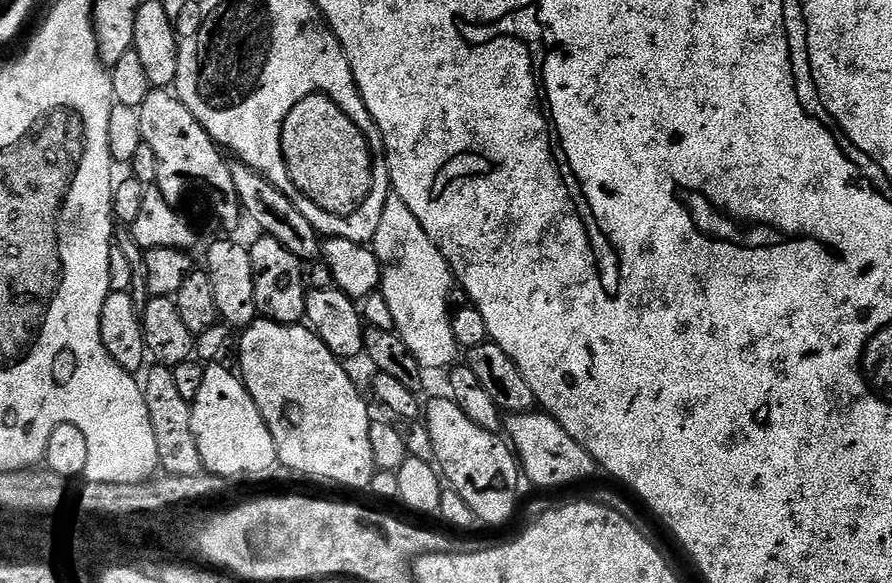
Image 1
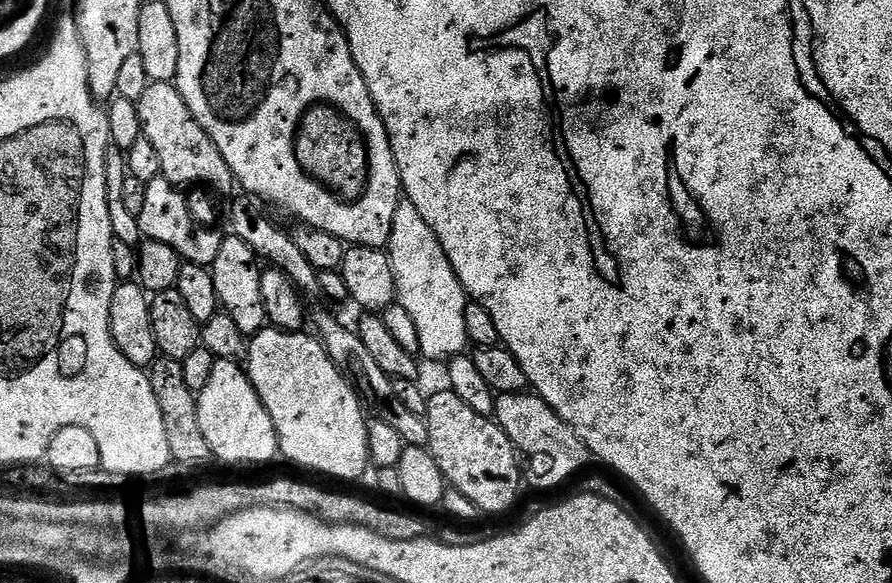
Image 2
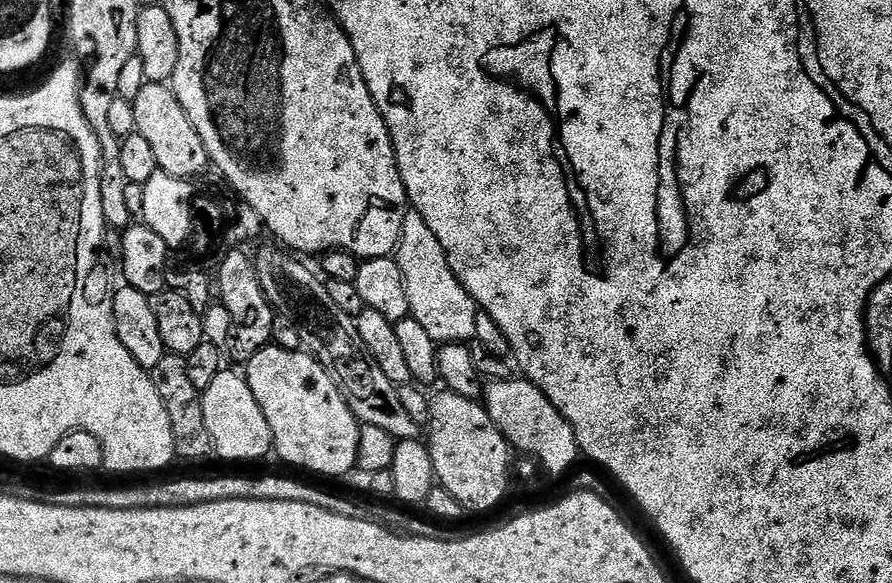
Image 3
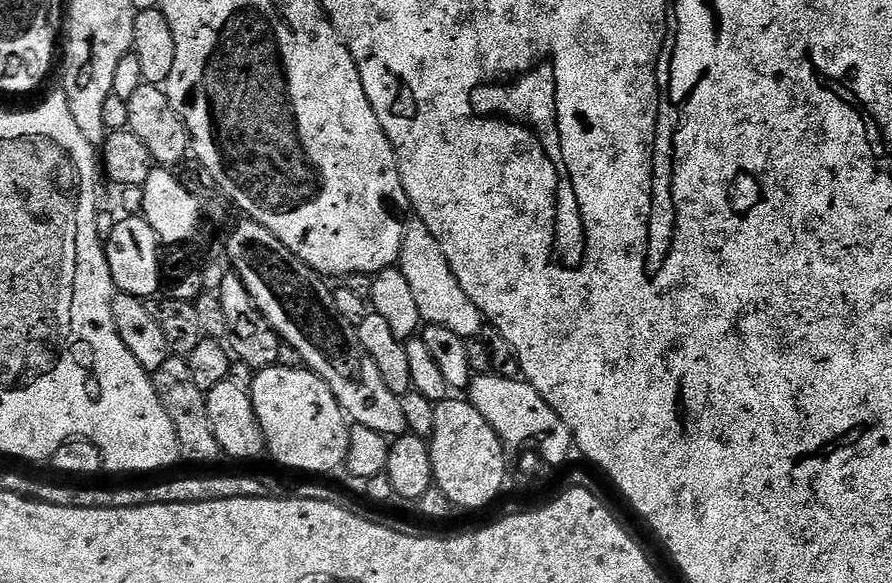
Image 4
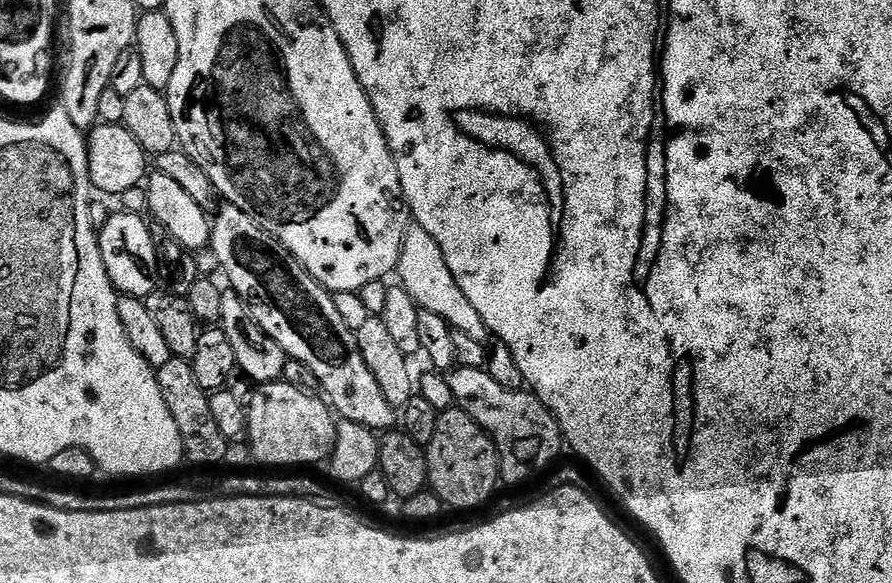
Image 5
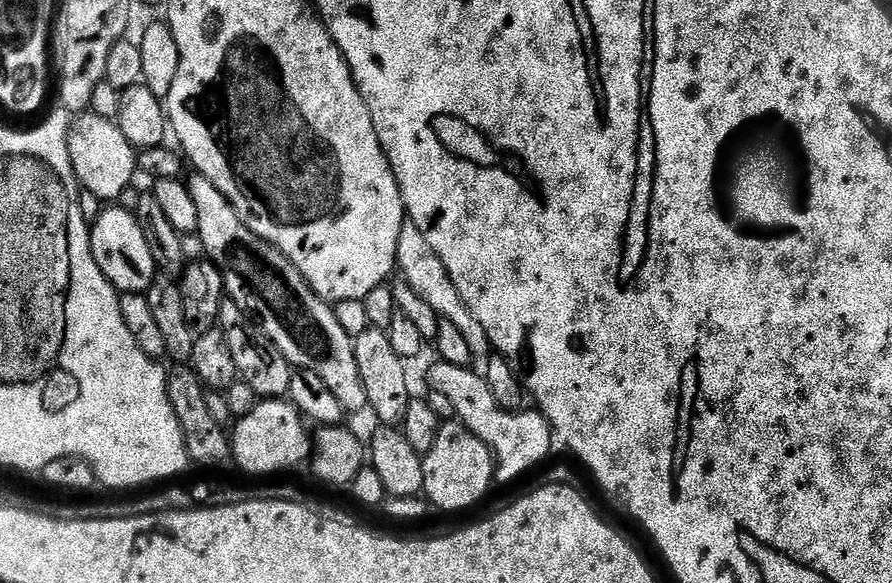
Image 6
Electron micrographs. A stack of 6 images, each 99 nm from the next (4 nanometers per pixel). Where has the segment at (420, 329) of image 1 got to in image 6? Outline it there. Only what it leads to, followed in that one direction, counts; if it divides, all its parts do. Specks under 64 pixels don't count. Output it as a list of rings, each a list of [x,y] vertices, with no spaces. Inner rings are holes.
[[[406,222],[402,226],[402,234],[398,234],[398,254],[396,255],[398,272],[403,279],[408,281],[408,285],[418,294],[418,298],[426,298],[430,306],[436,311],[441,320],[449,320],[462,332],[462,337],[466,338],[466,343],[470,346],[473,357],[487,357],[493,351],[492,344],[488,341],[486,330],[482,330],[478,318],[466,310],[466,302],[462,302],[462,294],[454,290],[454,282],[450,282],[450,274],[446,274],[446,266],[442,266],[442,258],[434,254],[430,247],[430,242],[411,222]]]

